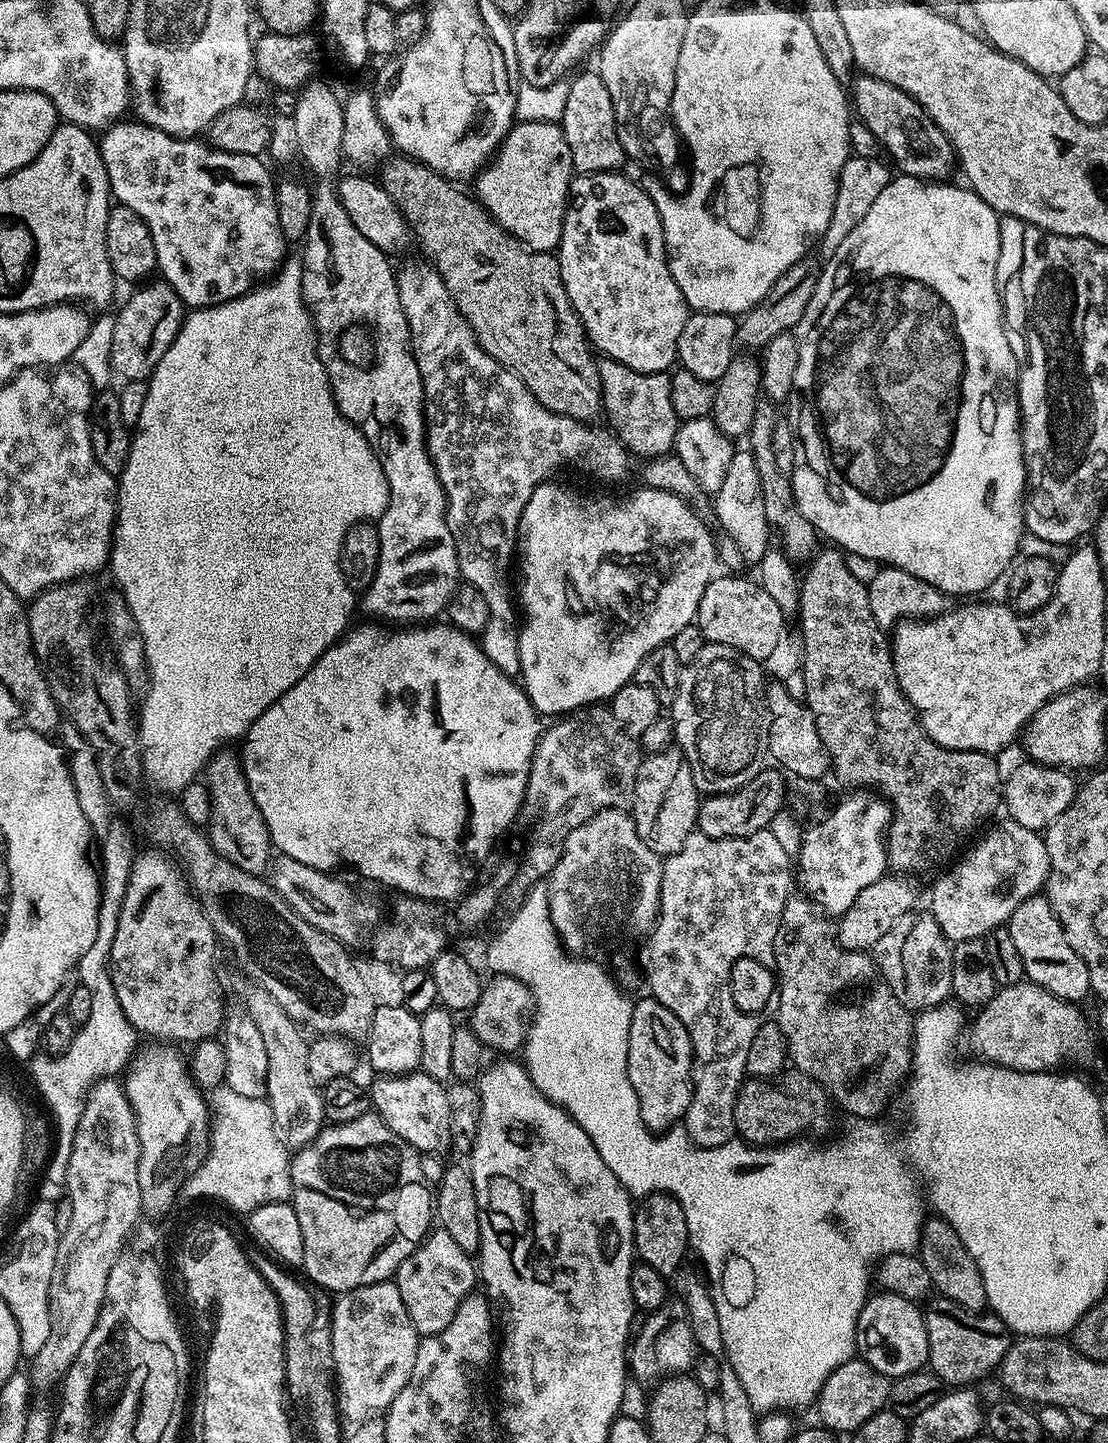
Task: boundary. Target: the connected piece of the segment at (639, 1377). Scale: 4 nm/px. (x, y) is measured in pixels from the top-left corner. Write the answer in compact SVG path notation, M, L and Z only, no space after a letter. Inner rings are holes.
M669 1299L657 1312L651 1313L644 1325L639 1325L628 1353L628 1366L633 1381L655 1386L670 1376L687 1373L698 1359L694 1333L690 1328L687 1308L679 1299Z

